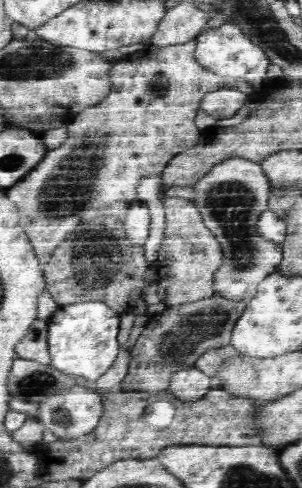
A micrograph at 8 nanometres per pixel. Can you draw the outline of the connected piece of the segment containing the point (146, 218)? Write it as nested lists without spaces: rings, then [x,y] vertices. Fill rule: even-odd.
[[[134,199],[128,205],[128,209],[126,209],[126,214],[121,223],[124,229],[126,229],[125,233],[128,239],[135,246],[144,246],[151,229],[151,214],[149,213],[146,201]]]

